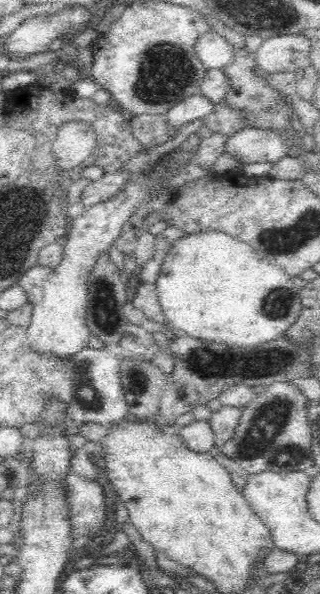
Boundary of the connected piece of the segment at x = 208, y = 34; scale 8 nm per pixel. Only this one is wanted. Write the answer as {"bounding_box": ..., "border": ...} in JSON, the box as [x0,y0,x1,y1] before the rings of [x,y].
{"bounding_box":[194,30,231,69],"border":[[[212,30],[201,33],[194,43],[194,51],[205,69],[222,69],[231,60],[231,46]]]}

